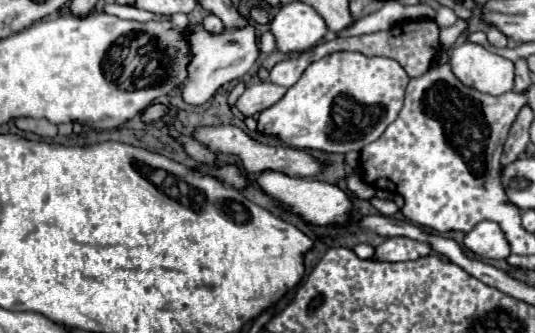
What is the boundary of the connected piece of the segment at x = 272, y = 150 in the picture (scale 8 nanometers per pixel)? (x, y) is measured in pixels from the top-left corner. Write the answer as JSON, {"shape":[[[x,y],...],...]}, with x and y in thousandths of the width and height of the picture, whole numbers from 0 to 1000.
{"shape":[[[417,372],[413,378],[368,378],[357,396],[357,414],[364,426],[387,438],[402,462],[436,462],[436,468],[443,468],[454,511],[465,517],[465,523],[488,523],[495,511],[510,511],[510,517],[525,517],[525,523],[536,523],[536,529],[581,535],[593,517],[611,505],[607,486],[596,486],[596,480],[581,474],[570,450],[555,450],[555,444],[540,444],[540,438],[503,438],[503,432],[480,426],[465,402],[458,402],[447,378],[417,378]]]}

